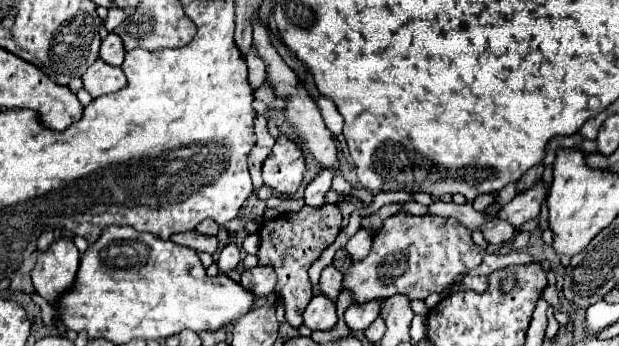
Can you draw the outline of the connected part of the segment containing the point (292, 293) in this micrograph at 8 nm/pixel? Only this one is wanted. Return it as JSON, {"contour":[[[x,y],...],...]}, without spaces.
{"contour":[[[304,205],[296,213],[278,215],[274,219],[266,219],[260,225],[260,249],[258,249],[258,265],[274,267],[278,275],[276,293],[282,295],[286,307],[286,321],[294,327],[302,325],[302,313],[312,299],[312,283],[308,279],[308,267],[320,257],[320,253],[330,247],[336,235],[342,229],[342,211],[338,205],[322,205],[310,207]]]}

